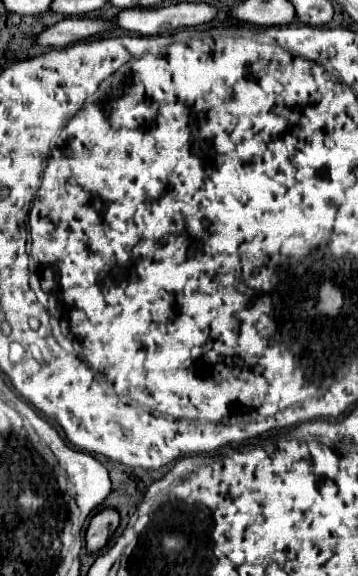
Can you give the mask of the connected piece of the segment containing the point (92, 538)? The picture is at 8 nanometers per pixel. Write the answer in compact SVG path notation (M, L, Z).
M104 508L96 516L92 516L90 526L86 530L86 546L90 552L96 552L106 546L114 530L118 528L120 514L114 508Z

